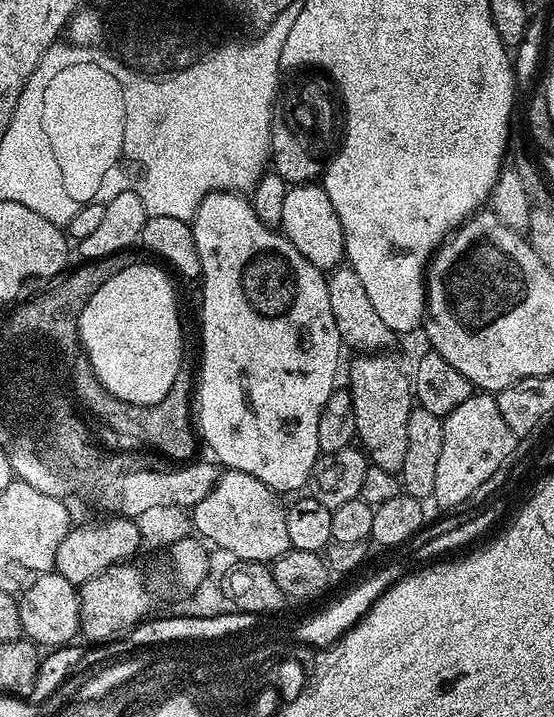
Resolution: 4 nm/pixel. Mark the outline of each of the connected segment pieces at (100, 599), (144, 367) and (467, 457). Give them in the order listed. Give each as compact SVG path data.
M125 563L118 564L107 572L100 572L94 578L87 580L85 584L79 585L78 591L80 593L79 635L93 640L90 642L96 646L111 644L112 641L127 637L132 629L149 615L148 604L152 604L152 592L144 588L144 580L140 580L140 576L136 576L136 572L132 572L132 568L128 568Z
M139 262L114 274L114 278L106 281L96 293L90 294L76 318L80 346L92 375L112 400L121 404L149 407L162 402L182 372L180 355L184 352L184 336L180 333L180 312L176 309L176 292L172 289L173 277L159 263L156 264Z
M473 394L449 416L443 417L442 455L438 457L438 471L434 477L431 499L442 510L456 510L469 502L464 499L480 480L485 480L496 464L506 463L513 457L516 438L498 410L492 394Z

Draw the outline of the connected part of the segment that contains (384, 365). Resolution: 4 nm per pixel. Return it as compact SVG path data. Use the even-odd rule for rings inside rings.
M360 354L352 365L347 365L348 384L346 390L352 396L354 406L354 422L358 444L366 453L369 461L387 472L399 473L402 462L406 462L406 422L410 422L410 414L414 407L414 389L409 373L400 369L400 364L392 354Z

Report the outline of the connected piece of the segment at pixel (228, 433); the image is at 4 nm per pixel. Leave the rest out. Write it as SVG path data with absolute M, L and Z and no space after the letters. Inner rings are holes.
M211 192L209 196L204 196L202 202L198 206L198 210L192 215L190 221L192 226L192 233L194 234L194 246L198 246L198 258L200 259L200 274L199 279L204 280L204 297L200 300L200 381L199 378L194 384L194 424L198 429L198 436L201 441L208 443L208 448L213 452L211 455L225 469L234 472L245 472L254 478L258 478L258 482L266 482L266 486L270 486L272 491L277 494L285 494L284 492L296 492L300 487L307 485L312 478L312 467L320 459L322 453L318 446L318 418L322 418L322 410L326 406L326 402L330 398L330 394L337 391L338 384L336 384L336 375L341 375L342 364L340 368L340 348L342 349L342 341L338 334L338 326L334 322L334 310L330 310L330 294L328 293L328 281L325 273L319 268L315 268L306 258L302 258L302 254L298 254L298 250L293 244L284 237L283 231L275 228L267 228L262 222L258 222L258 214L254 214L252 209L251 199L247 195L238 192Z

